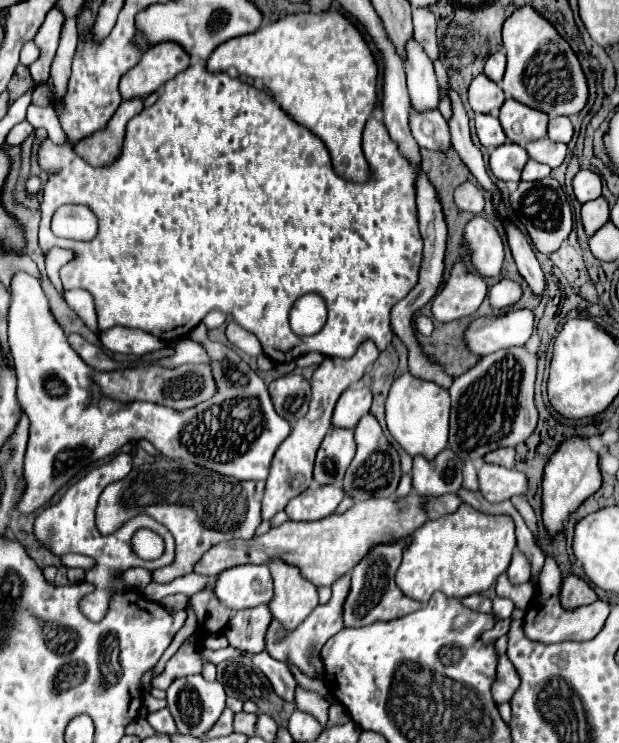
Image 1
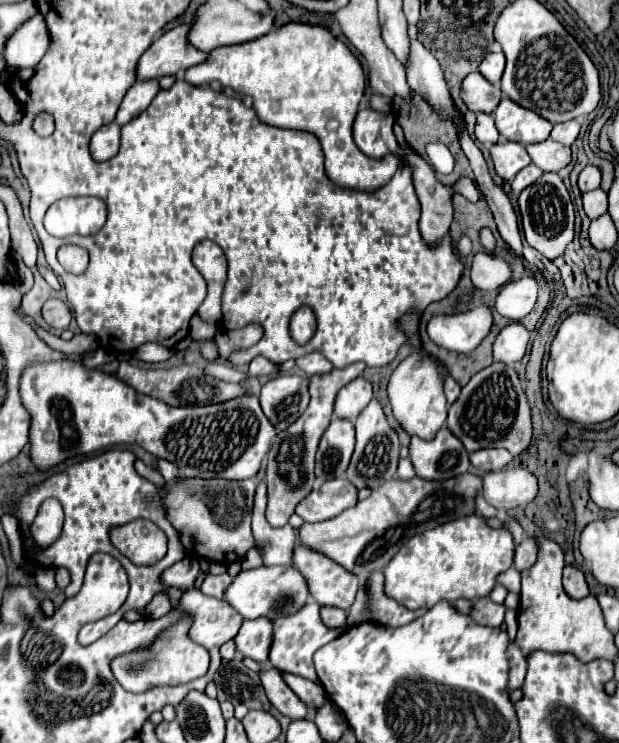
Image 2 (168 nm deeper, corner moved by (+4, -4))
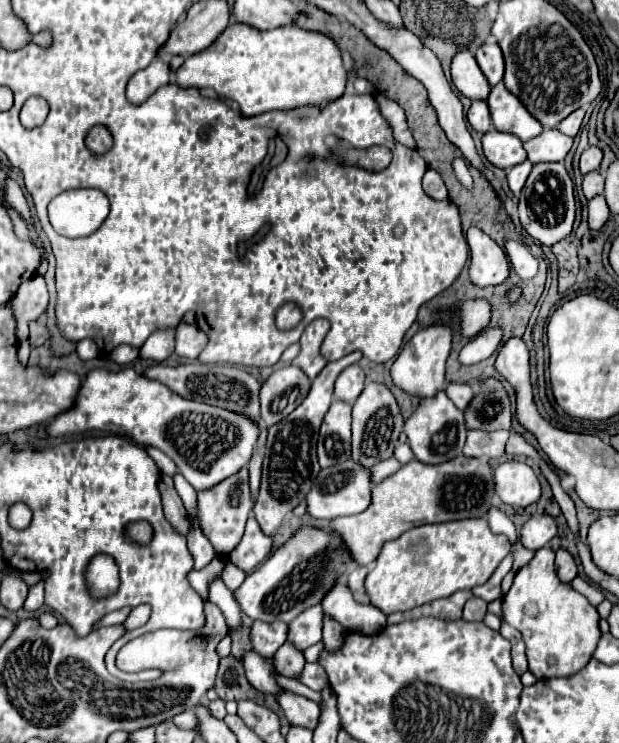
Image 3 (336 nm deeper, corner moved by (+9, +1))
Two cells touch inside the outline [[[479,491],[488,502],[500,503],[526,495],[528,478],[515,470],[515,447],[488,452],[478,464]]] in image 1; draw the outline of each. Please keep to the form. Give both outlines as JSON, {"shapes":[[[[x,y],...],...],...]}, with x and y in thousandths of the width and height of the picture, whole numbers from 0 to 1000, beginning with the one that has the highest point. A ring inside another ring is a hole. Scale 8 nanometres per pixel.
{"shapes":[[[[811,602],[788,608],[779,622],[814,627],[814,630],[832,630],[832,602]]],[[[772,624],[774,661],[788,676],[808,677],[850,666],[853,643],[832,630],[800,624]]]]}

